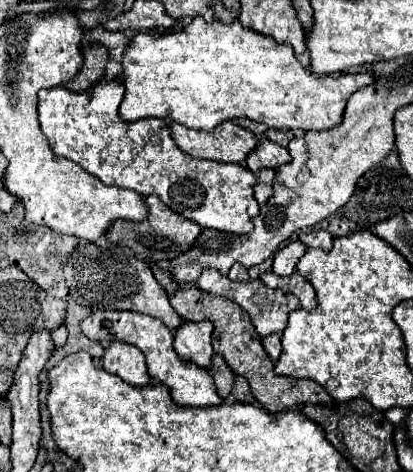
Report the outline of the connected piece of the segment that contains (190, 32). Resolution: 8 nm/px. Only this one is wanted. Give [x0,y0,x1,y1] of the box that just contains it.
[120,17,374,131]

